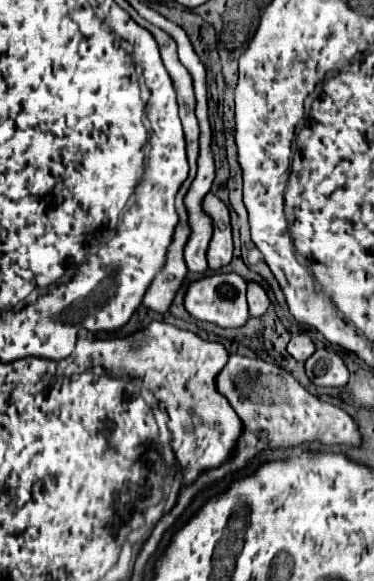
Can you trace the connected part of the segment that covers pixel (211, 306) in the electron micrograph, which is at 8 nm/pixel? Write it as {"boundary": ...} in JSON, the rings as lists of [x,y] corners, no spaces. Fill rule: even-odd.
{"boundary":[[[235,272],[205,274],[203,278],[193,280],[187,286],[183,306],[197,320],[213,322],[213,324],[217,324],[221,328],[239,328],[249,320],[249,308],[247,308],[245,292],[247,292],[247,282]]]}

